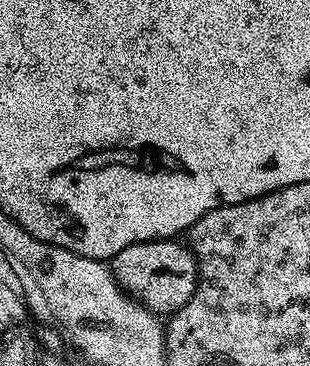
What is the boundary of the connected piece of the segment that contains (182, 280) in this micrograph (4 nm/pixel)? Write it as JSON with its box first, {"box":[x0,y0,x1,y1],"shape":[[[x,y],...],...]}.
{"box":[108,238,198,317],"shape":[[[172,238],[128,245],[128,249],[120,249],[108,263],[123,291],[159,317],[169,317],[181,309],[198,284],[198,263],[194,253],[185,242],[178,242],[182,241]]]}

